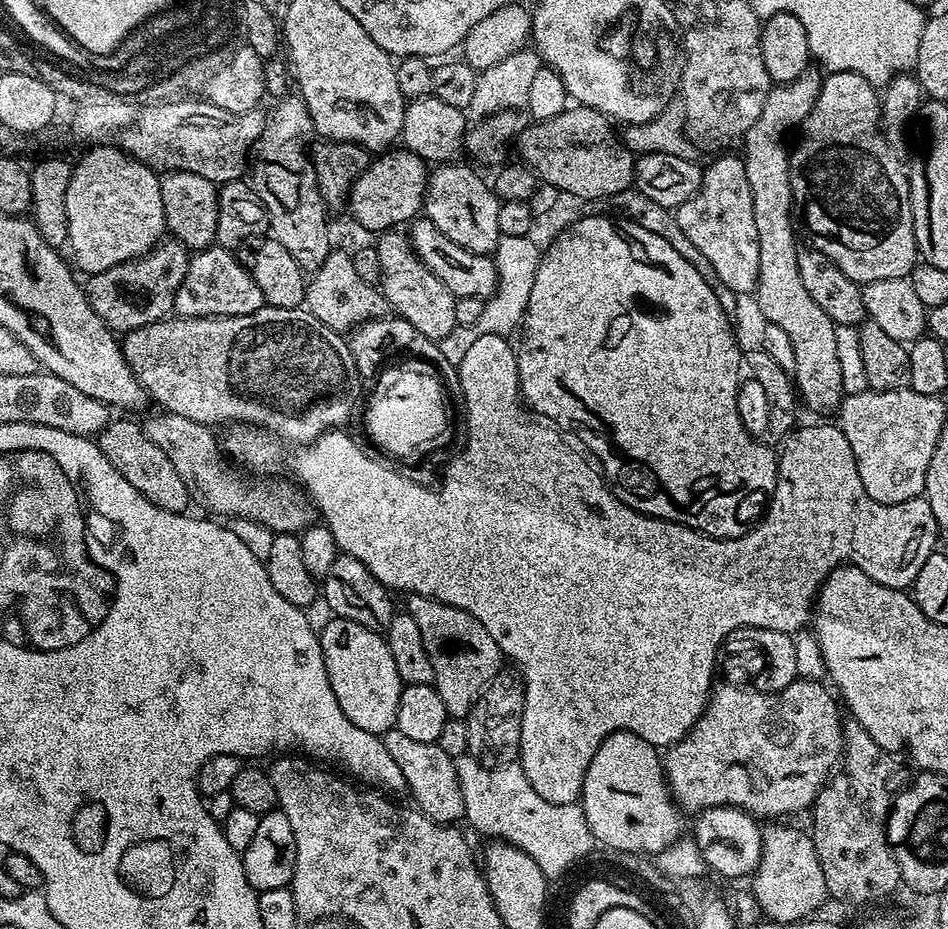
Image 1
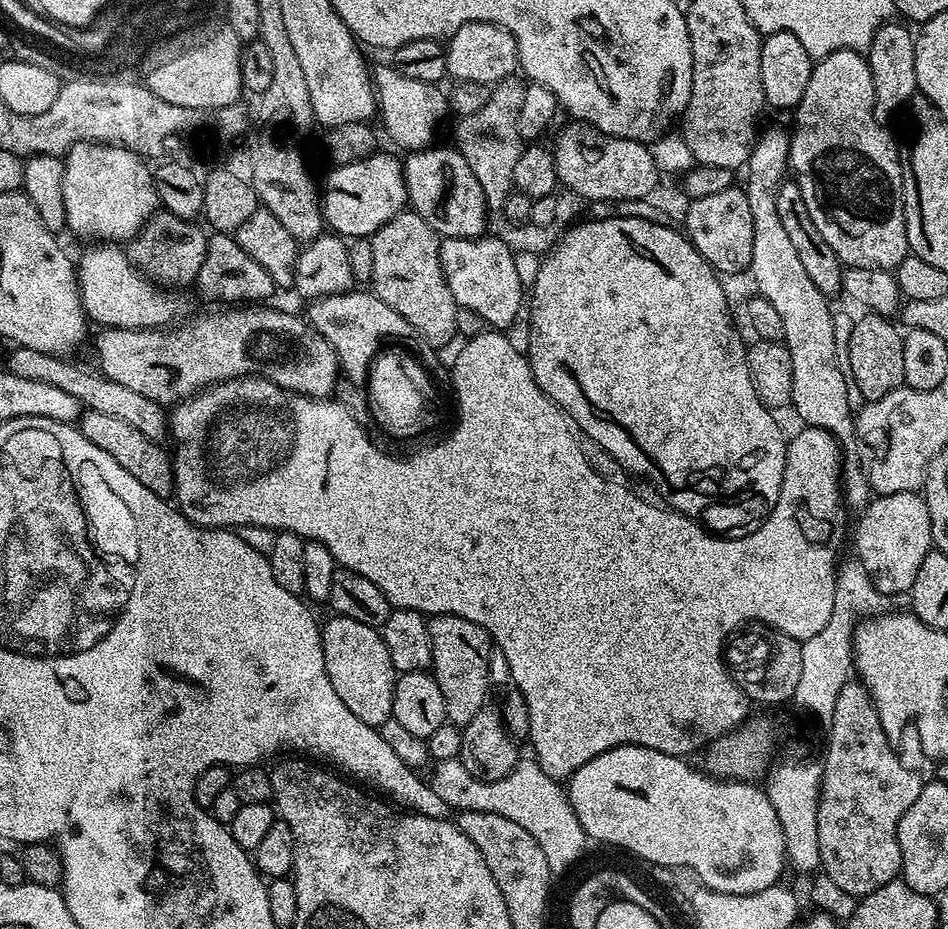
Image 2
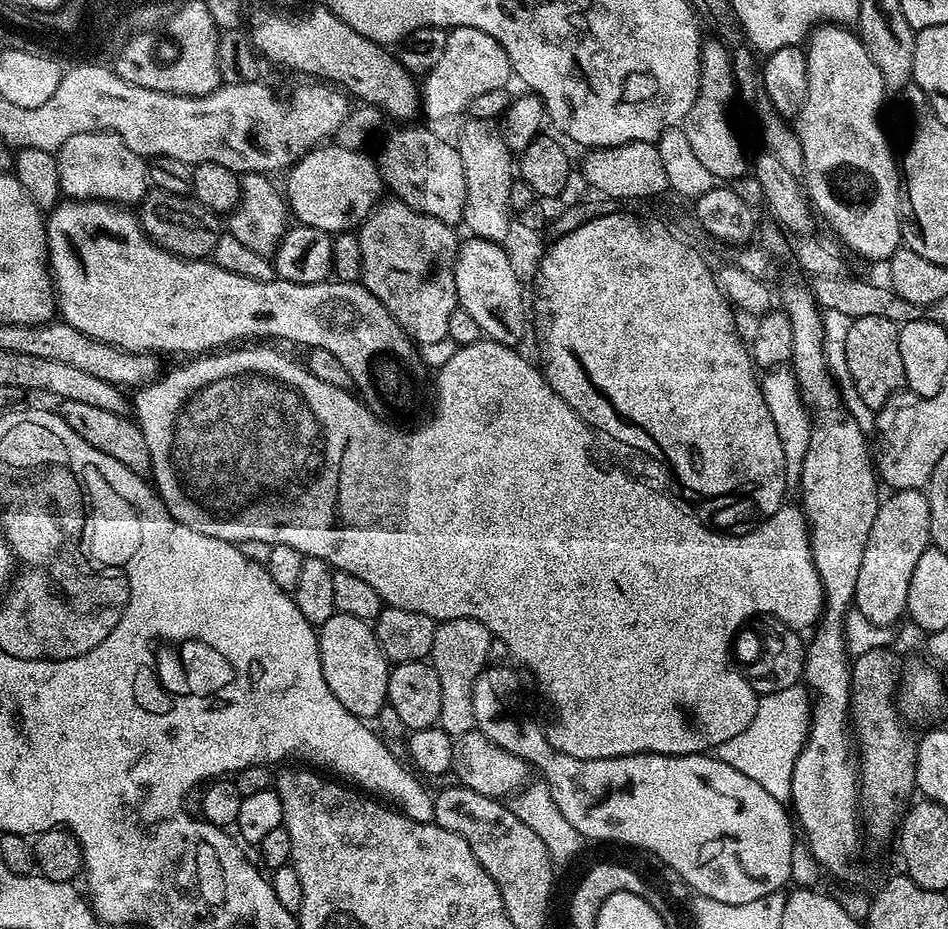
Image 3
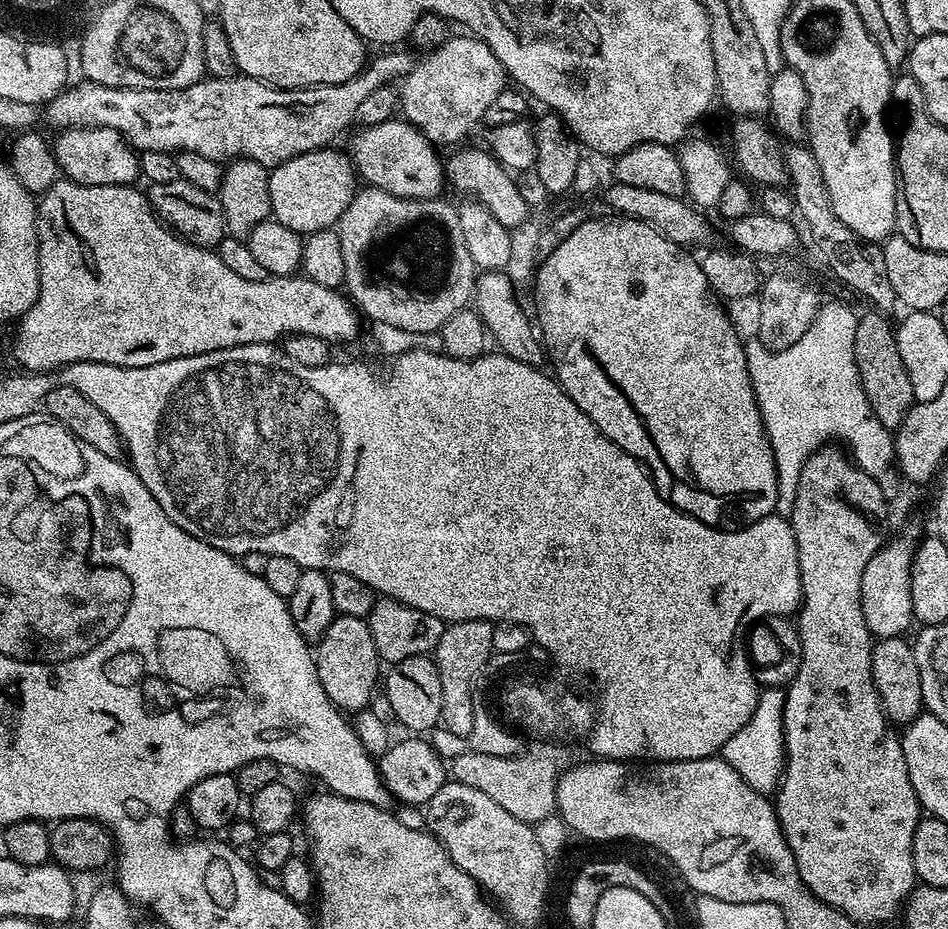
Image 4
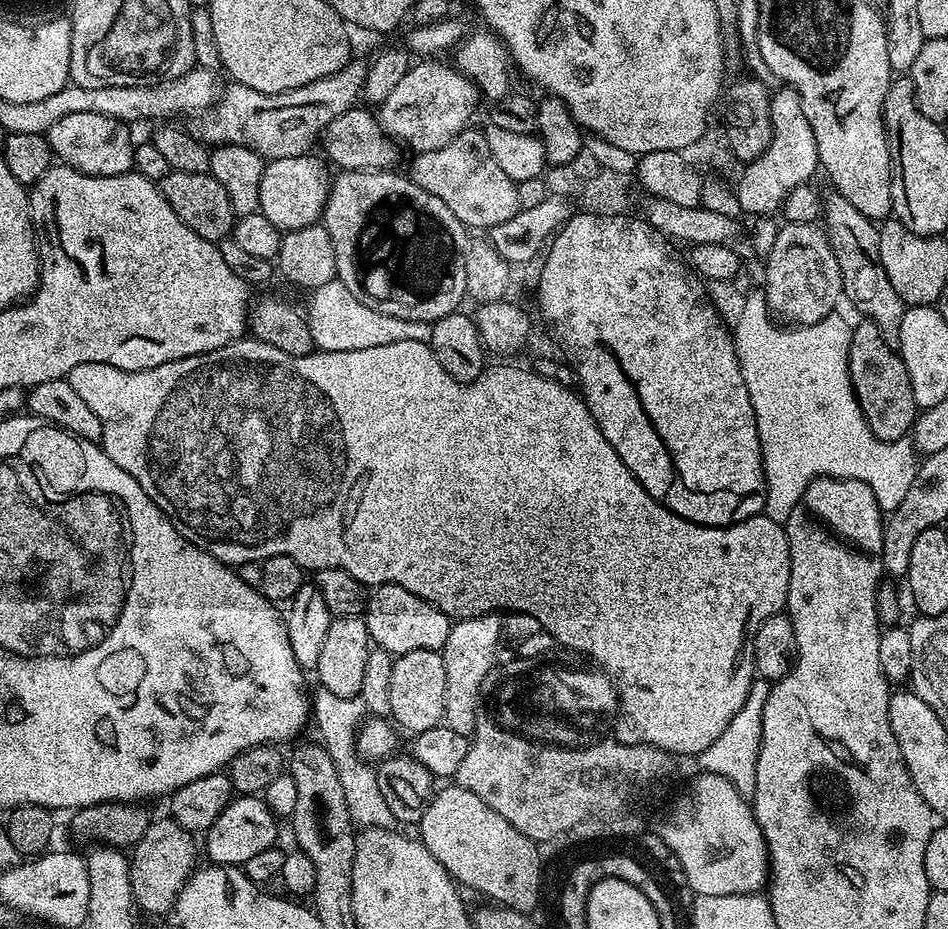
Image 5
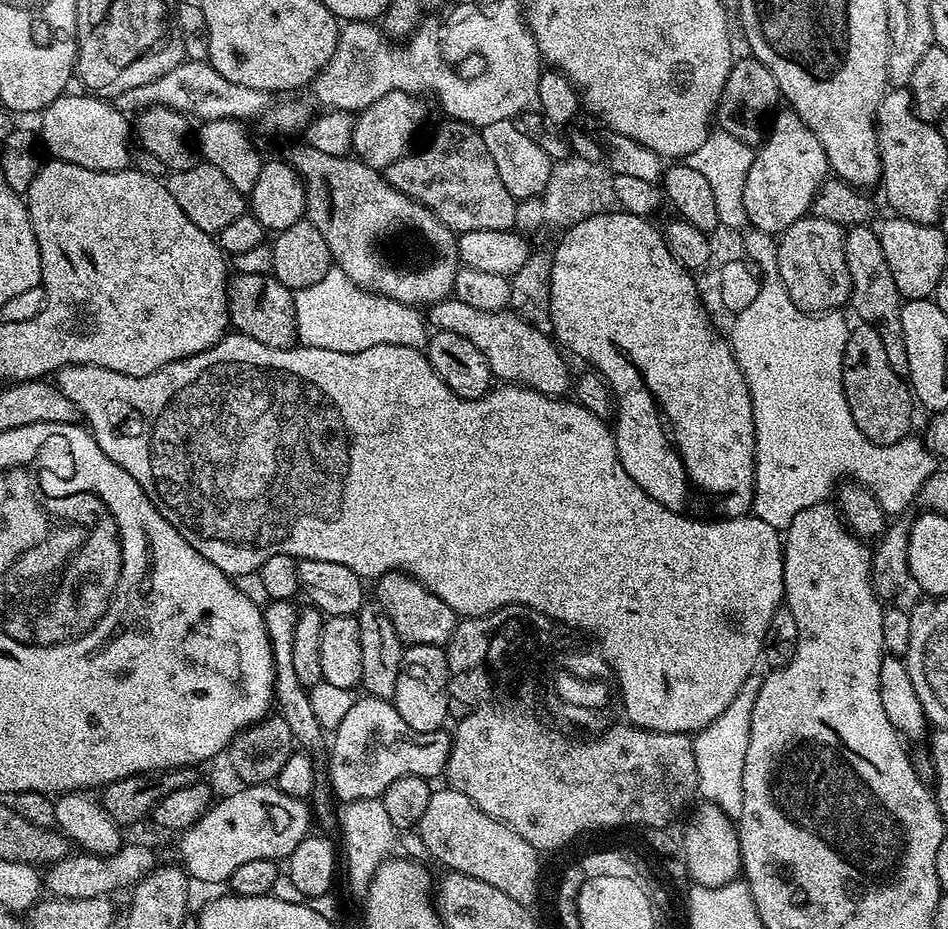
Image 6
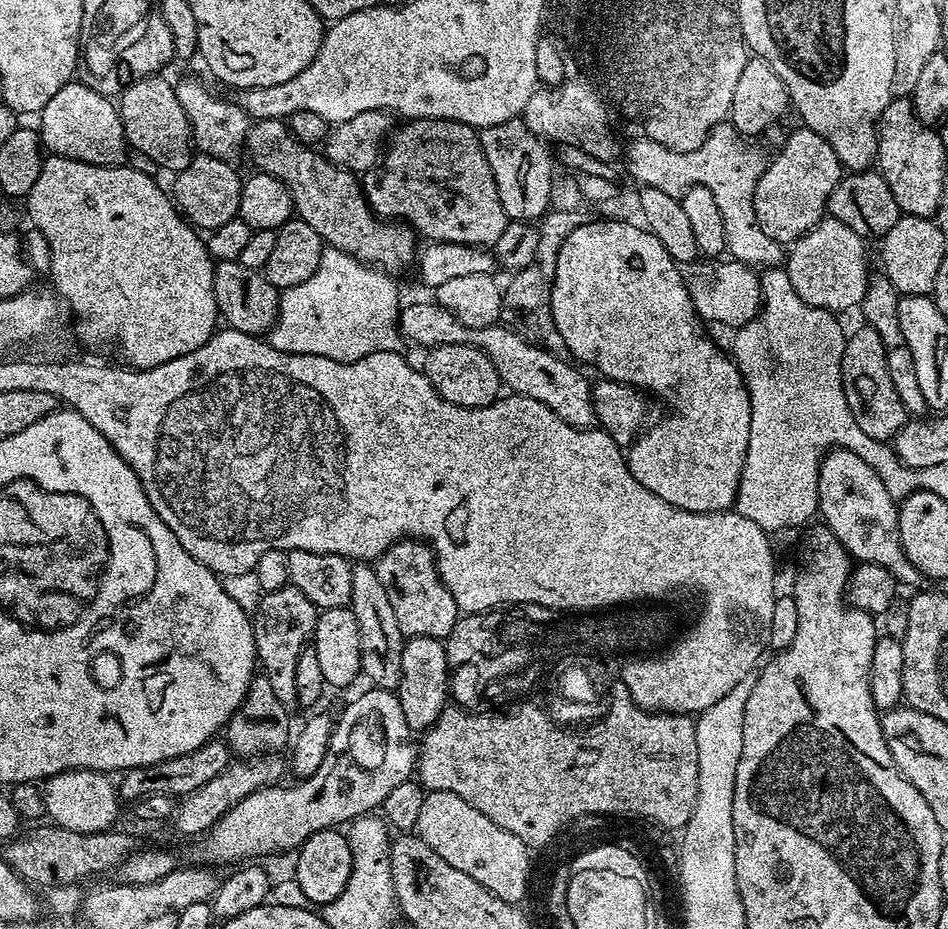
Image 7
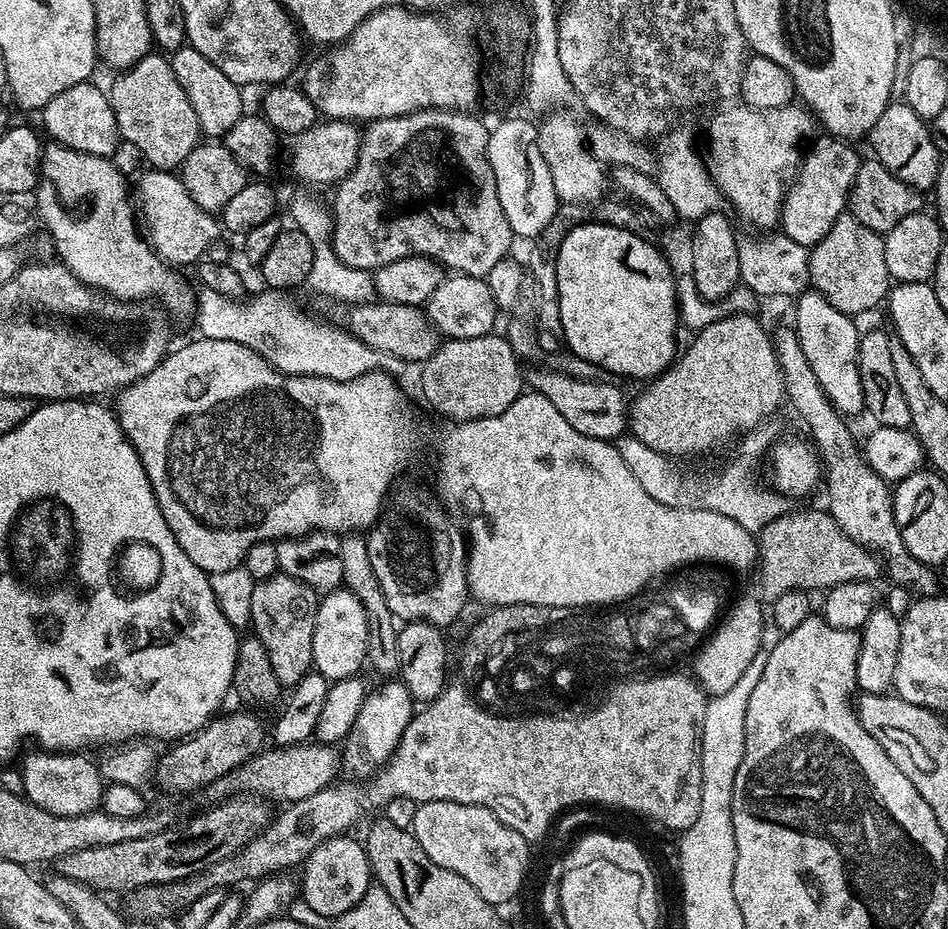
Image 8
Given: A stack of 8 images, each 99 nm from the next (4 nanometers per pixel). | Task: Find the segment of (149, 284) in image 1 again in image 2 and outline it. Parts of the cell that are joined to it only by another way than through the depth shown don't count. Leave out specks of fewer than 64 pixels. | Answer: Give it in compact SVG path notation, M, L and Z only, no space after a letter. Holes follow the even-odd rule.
M157 210L149 216L139 232L127 241L128 258L134 267L161 286L191 285L198 270L202 270L202 262L206 262L208 249L209 233L198 225L196 220L187 220L167 210Z

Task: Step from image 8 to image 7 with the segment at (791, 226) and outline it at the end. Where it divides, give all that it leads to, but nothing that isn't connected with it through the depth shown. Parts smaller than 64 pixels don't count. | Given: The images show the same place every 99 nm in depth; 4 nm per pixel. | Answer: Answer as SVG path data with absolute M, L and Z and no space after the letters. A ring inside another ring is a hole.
M797 126L784 140L780 153L768 164L768 169L756 177L753 208L756 223L777 243L788 246L820 223L825 215L828 198L840 181L842 165L826 138L814 130Z

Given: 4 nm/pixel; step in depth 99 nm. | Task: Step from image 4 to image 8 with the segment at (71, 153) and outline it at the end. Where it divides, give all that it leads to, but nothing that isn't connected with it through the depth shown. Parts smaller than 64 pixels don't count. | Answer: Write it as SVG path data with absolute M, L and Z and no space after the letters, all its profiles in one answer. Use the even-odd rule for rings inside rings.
M92 82L75 84L70 90L62 90L42 109L44 116L43 131L49 132L51 139L57 144L65 144L68 148L78 150L82 154L107 156L111 158L116 147L122 143L118 130L118 122L114 118L111 99L100 88L95 88Z

